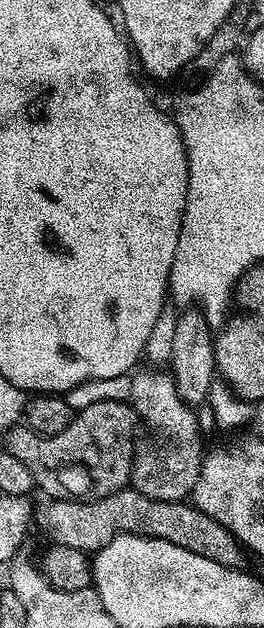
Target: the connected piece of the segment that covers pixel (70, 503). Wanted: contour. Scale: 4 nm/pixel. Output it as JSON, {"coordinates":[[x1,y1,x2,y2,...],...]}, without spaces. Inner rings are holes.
{"coordinates":[[132,487,117,490,104,497,93,497,86,500,48,500,37,509,37,525,40,525,56,545,80,549,82,553,94,555,104,549,113,539,121,534,141,535,165,539,165,543,177,543,185,551,205,555,221,567,240,568,244,563,244,546,225,527,221,527,209,515,196,509,194,504,181,501,151,501]]}

